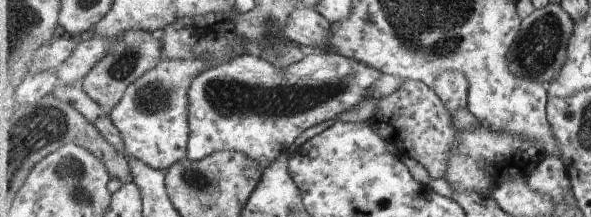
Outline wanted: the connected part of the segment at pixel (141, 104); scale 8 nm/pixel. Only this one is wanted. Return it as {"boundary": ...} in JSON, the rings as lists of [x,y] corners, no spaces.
{"boundary":[[[165,56],[141,79],[132,83],[121,101],[108,112],[122,133],[125,151],[161,171],[187,158],[192,134],[189,90],[199,74],[219,65],[213,58],[197,56],[195,60],[171,60]]]}

